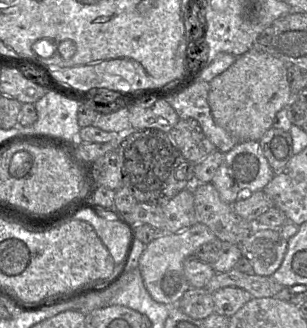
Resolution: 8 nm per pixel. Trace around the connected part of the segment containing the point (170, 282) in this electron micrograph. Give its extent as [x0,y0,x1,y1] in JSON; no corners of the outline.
[139,223,219,306]

